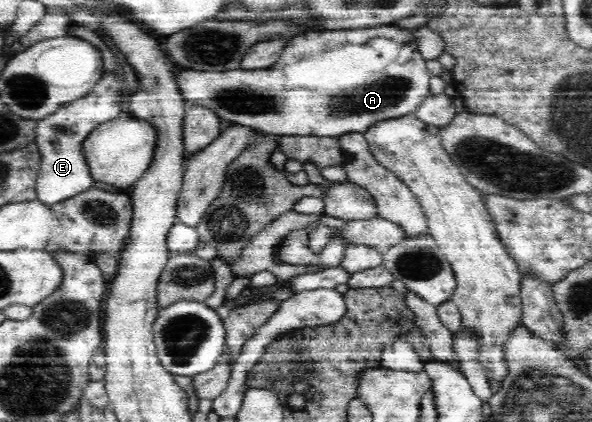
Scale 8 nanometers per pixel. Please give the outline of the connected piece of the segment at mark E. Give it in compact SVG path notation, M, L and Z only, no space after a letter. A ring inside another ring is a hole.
M120 67L112 72L104 72L90 93L80 99L65 103L44 119L37 120L34 145L39 148L42 162L36 178L36 190L41 203L51 207L64 199L82 193L82 191L94 188L95 182L88 164L85 163L81 145L88 139L90 132L101 123L116 119L116 116L120 115L122 111L120 106L122 102L120 89L123 86L122 73Z

